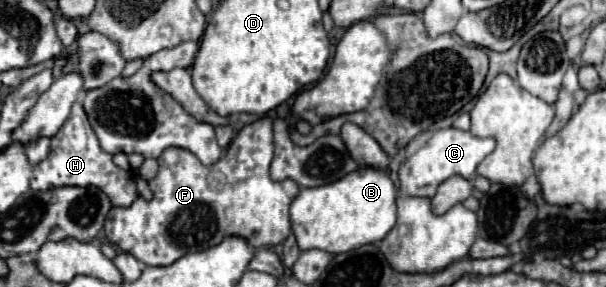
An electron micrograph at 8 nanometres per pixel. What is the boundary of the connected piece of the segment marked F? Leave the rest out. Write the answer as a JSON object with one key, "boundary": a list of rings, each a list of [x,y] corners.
{"boundary":[[[267,116],[239,130],[223,158],[211,166],[201,164],[187,150],[169,148],[157,160],[157,176],[149,180],[153,198],[145,200],[139,196],[129,208],[111,208],[105,220],[105,234],[117,248],[133,254],[147,266],[169,266],[187,252],[217,246],[225,236],[245,238],[253,250],[277,246],[291,234],[289,204],[299,194],[299,186],[293,180],[271,180],[271,158],[273,132]]]}

